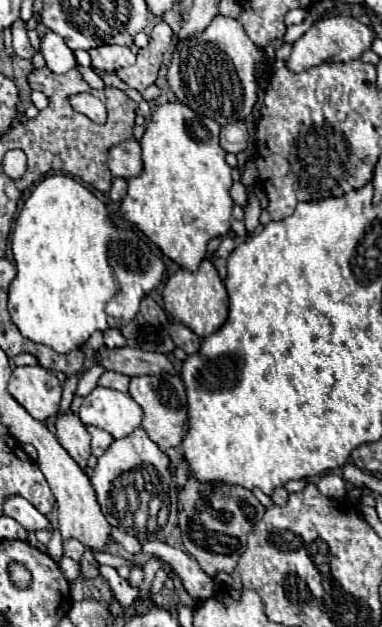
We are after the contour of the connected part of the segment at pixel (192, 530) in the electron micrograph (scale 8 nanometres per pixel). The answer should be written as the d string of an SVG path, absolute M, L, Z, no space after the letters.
M188 476L186 486L178 494L182 510L178 514L178 526L182 532L184 550L196 558L200 568L214 578L220 572L234 572L240 554L244 552L244 540L266 508L244 486L226 486L224 482L198 482Z

